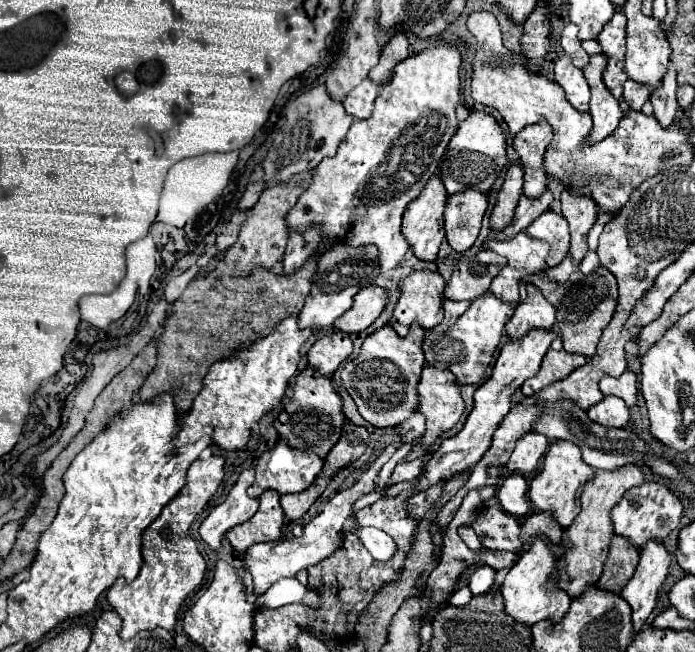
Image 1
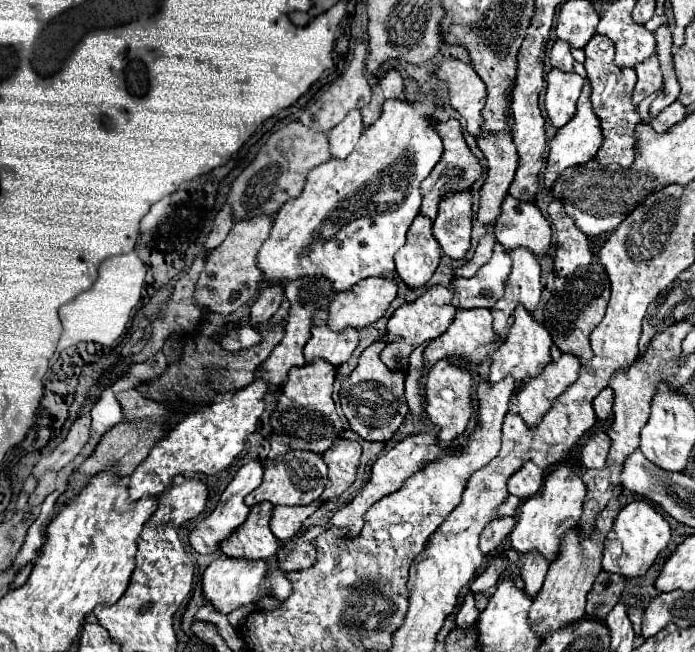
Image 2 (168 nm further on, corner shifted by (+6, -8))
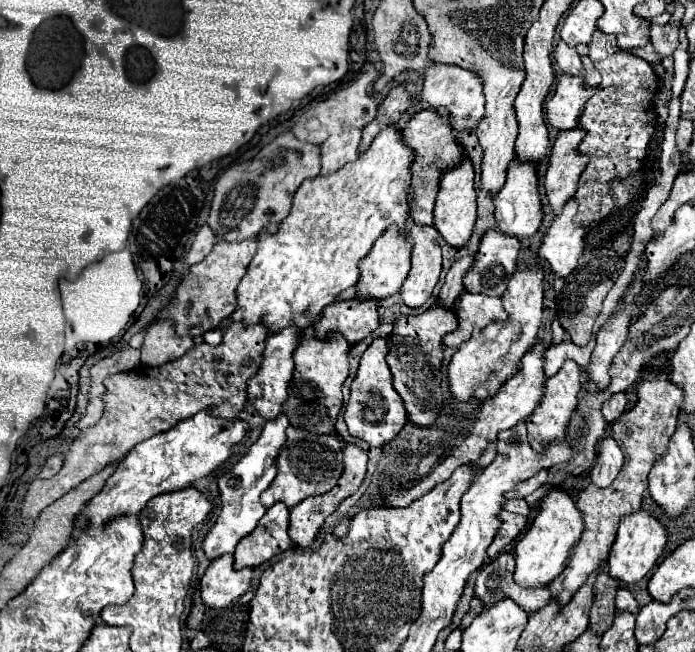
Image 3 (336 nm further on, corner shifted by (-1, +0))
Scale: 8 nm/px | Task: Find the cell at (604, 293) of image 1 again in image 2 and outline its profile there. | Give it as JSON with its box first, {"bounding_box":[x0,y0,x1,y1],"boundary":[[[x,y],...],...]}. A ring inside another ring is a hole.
{"bounding_box":[544,274,610,362],"boundary":[[[594,274],[594,276],[600,276],[600,278],[566,282],[564,288],[560,292],[556,292],[548,300],[548,304],[544,308],[544,326],[552,334],[552,340],[558,346],[558,350],[574,354],[582,362],[588,362],[592,358],[590,332],[604,318],[604,312],[606,312],[606,306],[608,306],[608,298],[610,298],[610,288],[586,288],[586,284],[590,284],[590,286],[604,286],[604,284],[608,284],[606,274]]]}

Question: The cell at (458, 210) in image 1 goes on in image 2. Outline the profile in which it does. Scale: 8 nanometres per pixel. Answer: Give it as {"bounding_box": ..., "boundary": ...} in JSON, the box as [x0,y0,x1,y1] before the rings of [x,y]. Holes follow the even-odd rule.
{"bounding_box":[432,192,472,260],"boundary":[[[460,192],[456,196],[446,196],[438,208],[438,216],[432,226],[434,238],[438,240],[442,252],[452,260],[462,260],[472,244],[472,196],[470,192]]]}

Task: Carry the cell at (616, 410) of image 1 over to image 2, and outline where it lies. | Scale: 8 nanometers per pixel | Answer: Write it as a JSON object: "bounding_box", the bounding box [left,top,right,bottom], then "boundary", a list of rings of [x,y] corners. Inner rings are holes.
{"bounding_box":[582,428,610,468],"boundary":[[[592,428],[586,434],[586,444],[582,448],[582,462],[586,468],[604,468],[606,456],[610,452],[610,436],[602,428]]]}

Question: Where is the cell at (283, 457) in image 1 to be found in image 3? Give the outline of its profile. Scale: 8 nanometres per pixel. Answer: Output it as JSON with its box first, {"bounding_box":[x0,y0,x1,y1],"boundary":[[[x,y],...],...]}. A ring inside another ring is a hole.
{"bounding_box":[261,428,345,508],"boundary":[[[289,428],[287,442],[281,448],[279,460],[277,460],[277,476],[271,482],[271,486],[261,494],[261,502],[271,508],[275,502],[287,504],[287,508],[293,508],[297,502],[319,496],[329,492],[339,476],[343,474],[343,448],[345,442],[337,438],[335,432],[331,434],[313,434],[299,428]]]}

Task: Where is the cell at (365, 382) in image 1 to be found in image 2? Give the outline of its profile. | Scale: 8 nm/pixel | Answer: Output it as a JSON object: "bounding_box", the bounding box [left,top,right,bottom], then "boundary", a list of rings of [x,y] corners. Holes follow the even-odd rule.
{"bounding_box":[340,340,408,442],"boundary":[[[376,340],[374,344],[370,344],[362,352],[358,366],[350,372],[350,376],[342,382],[342,388],[340,388],[340,404],[348,418],[350,428],[360,438],[370,440],[370,442],[390,440],[408,414],[408,402],[406,402],[406,394],[404,394],[406,374],[400,370],[392,372],[380,360],[380,352],[384,350],[384,346],[386,346],[384,340]]]}

